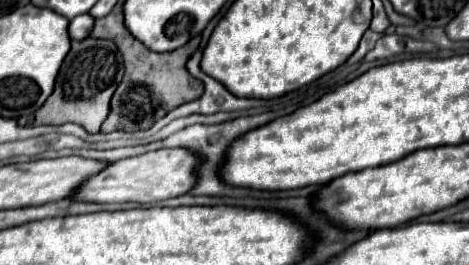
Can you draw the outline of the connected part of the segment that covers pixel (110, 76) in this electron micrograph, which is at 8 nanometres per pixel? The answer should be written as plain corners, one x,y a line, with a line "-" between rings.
86,38
80,42
72,40
70,44
72,46
70,46
70,52
66,54
66,58
60,66
60,74
56,78
54,92
44,102
44,106
40,110
36,110
34,124
58,126
58,124
74,122
74,124
80,124
90,134
96,134
100,130
100,124
108,116
110,98
124,76
122,56
112,40

